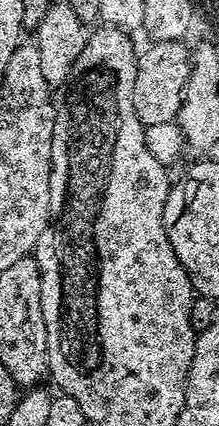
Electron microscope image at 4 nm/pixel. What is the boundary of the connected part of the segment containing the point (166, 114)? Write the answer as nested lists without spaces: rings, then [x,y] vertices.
[[[152,41],[149,46],[145,53],[143,50],[137,56],[132,92],[134,111],[145,127],[177,120],[179,109],[183,107],[187,81],[190,79],[193,56],[184,41]]]

